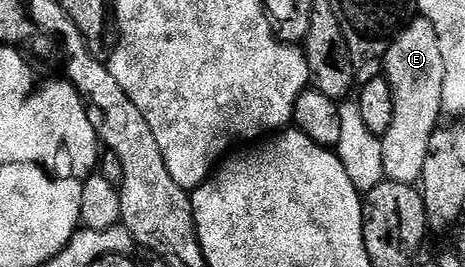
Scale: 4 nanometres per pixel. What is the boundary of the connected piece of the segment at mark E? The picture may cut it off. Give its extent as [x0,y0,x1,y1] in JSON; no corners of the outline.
[381,18,444,185]

